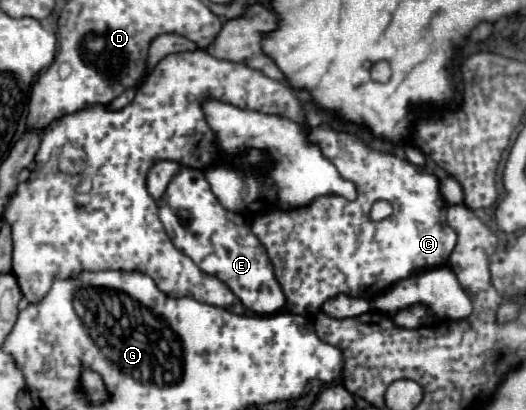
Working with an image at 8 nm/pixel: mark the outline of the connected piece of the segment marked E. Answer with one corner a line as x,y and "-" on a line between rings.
182,167
172,177
160,199
160,221
164,223
170,241
184,251
184,255
188,255
204,273
216,275
220,281
228,283
232,293
254,313
272,315
286,305
272,263
252,233
250,223
242,215
232,215
218,203
200,169

